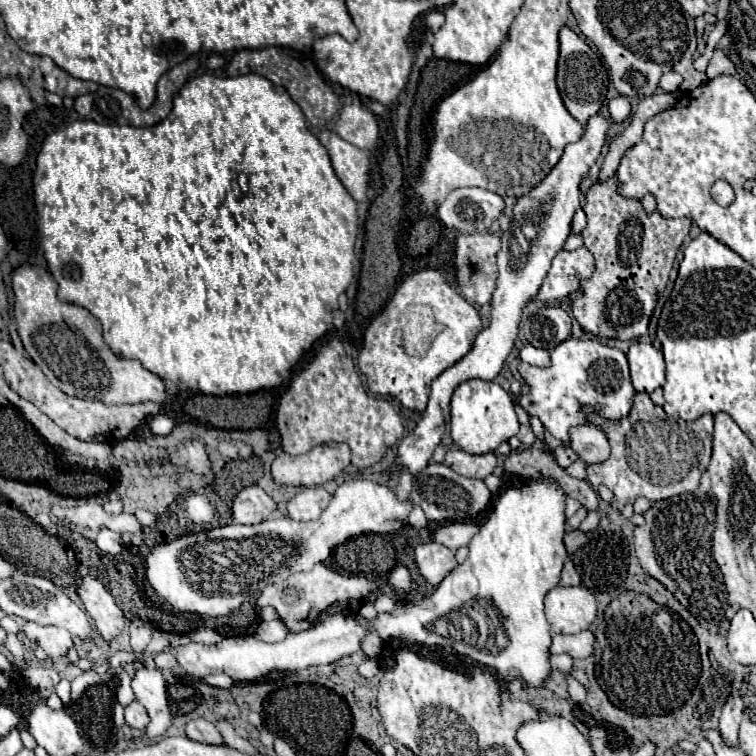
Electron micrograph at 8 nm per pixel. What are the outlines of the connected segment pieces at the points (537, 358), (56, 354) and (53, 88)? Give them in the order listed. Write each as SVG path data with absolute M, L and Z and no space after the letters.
M527 342L523 344L523 348L521 348L521 354L519 354L519 358L521 358L523 362L531 364L531 366L541 366L541 368L549 366L549 362L551 362L551 358L549 358L549 352L547 352L547 350L535 348L535 346L527 344Z
M19 266L11 278L13 294L15 294L15 324L17 332L23 340L25 350L35 360L35 364L43 370L43 374L65 394L75 398L91 398L99 400L103 404L139 404L139 402L161 402L165 404L169 400L169 394L165 390L165 384L159 376L145 370L137 360L123 360L117 358L109 346L105 344L101 336L101 324L99 320L85 308L65 304L57 298L57 282L53 276L45 270L35 270L31 266Z
M59 66L53 68L53 72L49 76L45 76L45 88L49 92L55 92L59 96L79 96L79 94L87 94L87 92L95 92L97 84L95 82L87 82L87 80L79 80L69 76L65 70L61 70Z

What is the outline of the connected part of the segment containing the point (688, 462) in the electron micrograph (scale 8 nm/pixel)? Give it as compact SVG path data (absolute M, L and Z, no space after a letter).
M643 392L635 394L633 408L631 408L629 416L623 418L623 420L617 420L617 422L601 418L601 414L597 414L591 406L581 406L581 410L585 410L585 416L589 418L589 422L603 428L603 432L607 434L609 444L611 444L609 460L589 466L585 480L595 484L595 486L605 484L613 492L611 506L613 506L615 512L621 512L621 508L625 504L629 504L629 502L633 504L639 496L645 496L647 500L657 502L657 500L665 500L665 498L671 498L671 496L677 496L677 494L697 490L703 468L709 464L709 456L711 456L711 440L713 440L713 416L711 414L705 414L699 420L693 420L693 422L685 422L685 420L679 420L679 418L669 418L663 412L663 408L655 406L651 402L649 394L643 394Z

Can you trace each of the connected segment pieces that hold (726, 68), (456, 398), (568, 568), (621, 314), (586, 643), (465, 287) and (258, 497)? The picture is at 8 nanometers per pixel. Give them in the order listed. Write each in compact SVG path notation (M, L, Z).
M715 48L715 54L713 54L713 58L707 66L707 76L711 80L711 78L721 76L721 74L737 74L737 70L735 70L735 64L729 60L729 56L725 52Z
M467 380L451 398L451 438L467 454L495 452L501 442L507 442L519 432L519 422L511 396L495 382Z
M565 560L565 566L563 566L563 572L561 572L561 580L559 580L561 586L579 586L581 580L579 580L579 574L575 572L575 566L571 560Z
M611 178L603 184L595 184L587 192L583 210L587 214L587 226L583 230L583 240L585 240L585 246L595 256L597 268L595 268L595 274L591 276L591 280L585 280L581 284L583 292L573 298L571 314L579 322L583 332L589 332L593 336L603 336L603 338L635 340L635 338L647 334L649 318L651 318L655 304L657 304L657 294L665 288L665 284L669 280L669 272L673 268L677 250L689 234L691 220L689 218L667 220L659 212L647 214L639 200L623 198L617 194L617 180L615 178Z
M589 630L573 634L573 636L555 634L551 654L563 654L565 652L573 658L589 658L593 654L593 644L595 644L595 636Z
M463 232L463 234L457 234L455 238L455 266L457 266L457 286L461 288L461 296L465 300L469 300L471 304L475 306L483 306L483 304L489 304L491 302L491 296L493 296L493 290L495 290L495 282L497 282L497 252L501 248L501 236L497 232Z
M257 484L243 488L233 502L233 520L239 524L259 524L277 510L273 498Z

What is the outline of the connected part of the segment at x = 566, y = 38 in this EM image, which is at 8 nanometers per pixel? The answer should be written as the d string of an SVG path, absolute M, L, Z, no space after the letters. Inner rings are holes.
M563 26L559 30L559 66L557 66L557 88L565 108L579 124L587 124L587 120L597 114L597 96L599 96L599 80L607 78L607 70L601 64L599 56L591 50L591 46L579 38L573 30Z

